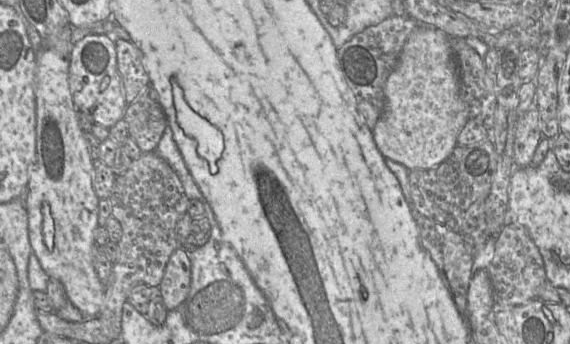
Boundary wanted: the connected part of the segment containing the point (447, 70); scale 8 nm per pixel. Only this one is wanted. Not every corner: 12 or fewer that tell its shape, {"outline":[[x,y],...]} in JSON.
{"outline":[[420,26],[372,129],[384,158],[431,169],[469,120],[450,36]]}

